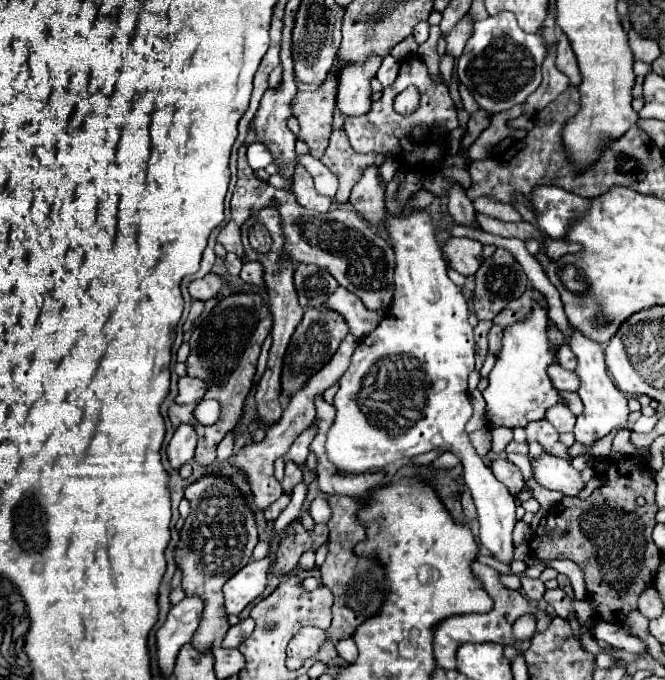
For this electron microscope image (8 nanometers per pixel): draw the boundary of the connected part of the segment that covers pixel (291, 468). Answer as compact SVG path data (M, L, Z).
M288 461L286 465L286 475L282 479L282 489L284 493L292 493L292 489L302 481L302 471L294 461Z

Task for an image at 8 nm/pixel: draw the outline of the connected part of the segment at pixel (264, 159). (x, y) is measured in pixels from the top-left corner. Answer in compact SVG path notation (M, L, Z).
M250 143L246 149L246 157L248 157L248 163L252 169L264 169L268 163L272 163L270 153L260 143Z

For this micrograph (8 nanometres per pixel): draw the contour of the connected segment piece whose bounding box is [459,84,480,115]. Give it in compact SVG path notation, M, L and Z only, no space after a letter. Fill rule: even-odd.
M459 84L459 93L463 107L470 115L480 109L474 97L472 97L472 93L470 93L470 91L468 91L468 89L466 89L462 84Z

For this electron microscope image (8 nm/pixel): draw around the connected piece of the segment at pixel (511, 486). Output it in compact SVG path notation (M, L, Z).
M506 457L492 463L492 473L496 475L496 479L500 479L508 487L508 491L512 495L518 495L526 487L526 481L524 481L520 469L514 463L510 463Z

